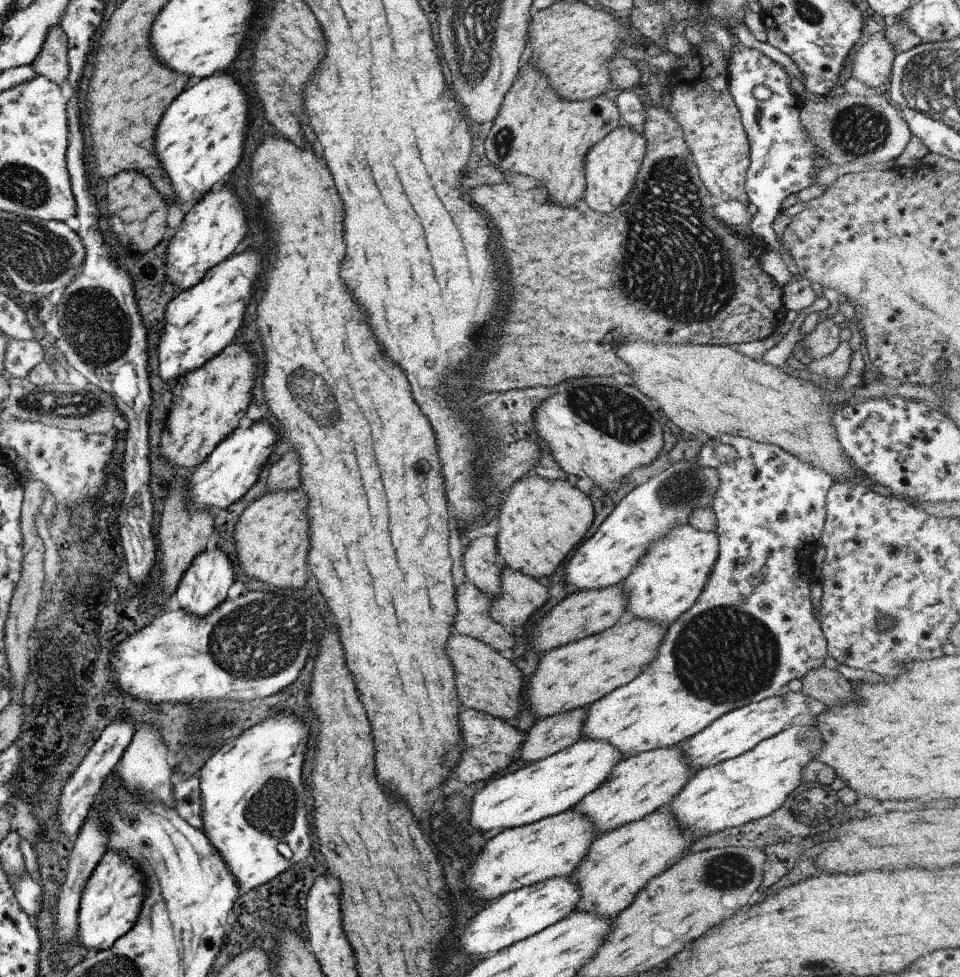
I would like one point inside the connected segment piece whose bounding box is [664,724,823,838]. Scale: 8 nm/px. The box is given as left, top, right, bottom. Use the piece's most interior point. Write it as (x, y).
(745, 788)

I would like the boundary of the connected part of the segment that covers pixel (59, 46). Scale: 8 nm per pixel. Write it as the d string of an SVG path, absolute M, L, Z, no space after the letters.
M60 25L49 30L42 50L32 63L38 75L46 77L56 84L62 84L68 78L67 38Z

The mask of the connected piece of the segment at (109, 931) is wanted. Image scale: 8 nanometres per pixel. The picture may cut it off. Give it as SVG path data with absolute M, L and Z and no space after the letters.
M107 851L82 890L78 906L78 942L89 951L100 952L111 948L138 921L146 895L145 874L130 860L122 858L116 852Z

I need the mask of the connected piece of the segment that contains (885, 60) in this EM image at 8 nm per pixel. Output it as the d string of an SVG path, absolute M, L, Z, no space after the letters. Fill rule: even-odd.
M883 32L871 35L852 59L852 77L867 86L881 88L891 80L894 57L897 52Z

